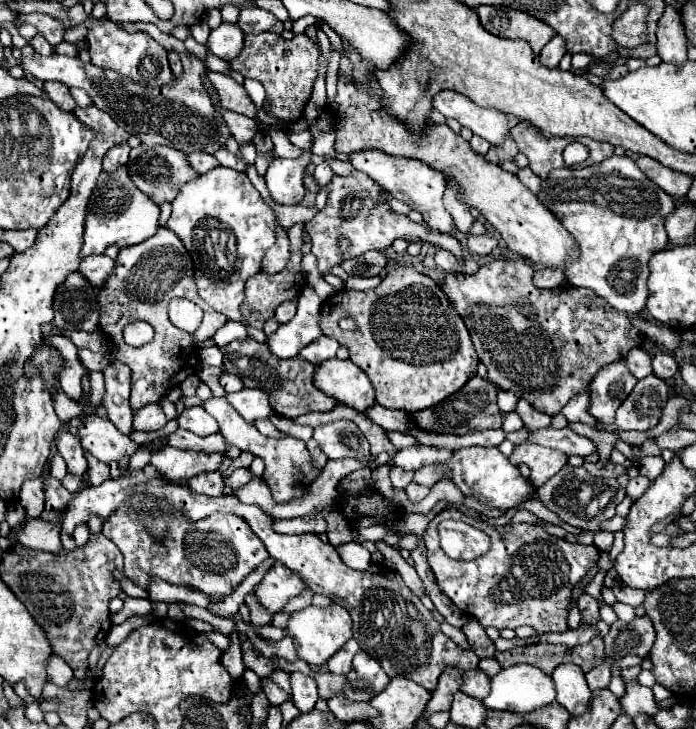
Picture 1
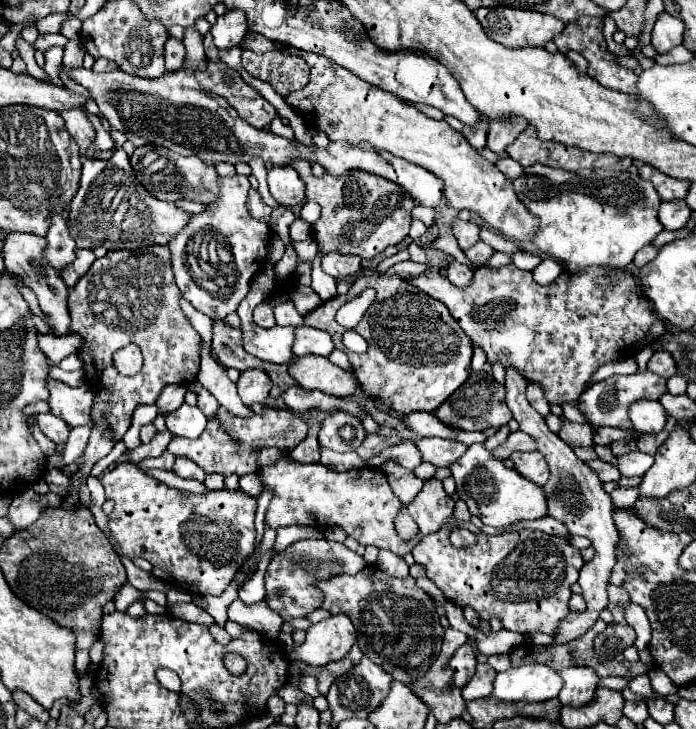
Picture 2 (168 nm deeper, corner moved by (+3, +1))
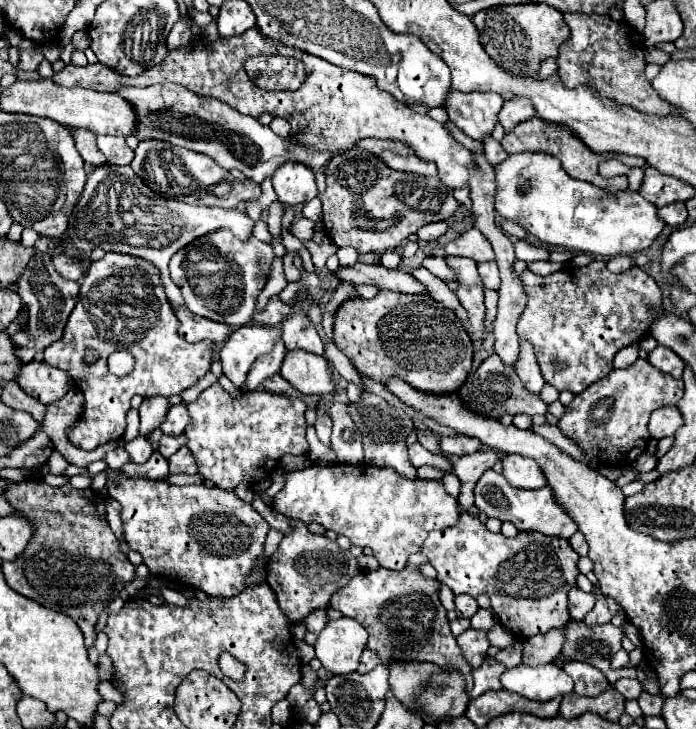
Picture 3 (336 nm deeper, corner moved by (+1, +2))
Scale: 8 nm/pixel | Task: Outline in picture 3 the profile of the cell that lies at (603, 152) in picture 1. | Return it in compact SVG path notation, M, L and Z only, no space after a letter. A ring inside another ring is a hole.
M532 117L532 119L528 119L528 121L518 123L510 133L504 135L502 147L504 147L506 153L522 153L522 151L544 151L544 153L550 153L550 155L554 155L554 157L560 159L562 169L564 169L570 177L580 179L580 181L588 181L588 183L592 183L592 185L596 185L596 187L600 187L600 189L604 187L604 191L608 191L608 193L610 193L610 191L614 193L614 191L628 189L628 177L626 177L626 175L620 175L620 177L614 177L614 179L604 179L604 177L600 177L600 175L598 175L598 165L600 165L602 161L614 157L614 159L620 159L626 167L644 167L644 165L646 165L646 161L640 159L640 157L616 155L616 153L614 153L614 155L594 153L594 151L590 151L568 127L546 123L546 121L542 121L540 117Z

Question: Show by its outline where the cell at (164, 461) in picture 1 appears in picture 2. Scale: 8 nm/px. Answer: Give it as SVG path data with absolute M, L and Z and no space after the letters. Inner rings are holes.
M220 406L216 412L216 418L208 420L208 426L200 438L196 438L196 440L174 438L168 444L168 450L174 456L184 456L184 458L196 462L208 474L220 472L224 476L228 476L228 474L244 476L244 474L258 472L258 468L256 468L258 448L276 446L282 450L292 450L306 438L306 434L308 434L308 424L304 420L300 420L300 416L294 416L292 412L286 412L286 410L268 408L268 410L264 410L264 414L254 414L252 418L238 418Z

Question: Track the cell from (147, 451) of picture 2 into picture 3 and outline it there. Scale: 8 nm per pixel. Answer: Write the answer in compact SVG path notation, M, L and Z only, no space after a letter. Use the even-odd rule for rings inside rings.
M116 447L108 451L102 461L108 465L108 469L120 469L124 463L128 463L128 453L124 453L124 447Z

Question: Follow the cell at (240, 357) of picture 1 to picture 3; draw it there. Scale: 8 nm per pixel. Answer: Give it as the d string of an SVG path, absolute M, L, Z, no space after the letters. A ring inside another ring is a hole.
M174 307L174 313L180 321L178 333L190 343L210 339L212 343L222 345L230 335L230 327L224 327L224 323L216 323L216 321L206 319L206 317L196 317L184 307Z

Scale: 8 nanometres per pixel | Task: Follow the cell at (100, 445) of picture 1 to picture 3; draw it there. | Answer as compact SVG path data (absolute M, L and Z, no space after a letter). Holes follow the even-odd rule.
M30 361L18 371L16 383L30 397L48 405L48 403L54 403L54 401L62 399L64 393L68 393L70 387L66 387L66 385L72 385L72 379L70 379L68 373L64 373L60 369L54 369L48 363Z

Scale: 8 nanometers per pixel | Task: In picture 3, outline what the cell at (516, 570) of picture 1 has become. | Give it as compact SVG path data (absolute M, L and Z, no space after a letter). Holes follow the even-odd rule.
M462 511L456 525L442 531L432 531L428 535L422 553L428 557L430 565L438 571L438 581L448 585L454 591L454 595L468 593L472 597L478 597L480 593L486 593L492 601L492 611L498 615L500 623L508 631L514 631L514 635L520 639L528 639L546 633L550 629L560 629L570 621L566 599L568 591L576 587L576 577L580 575L576 567L580 555L570 547L568 539L548 537L536 531L532 533L524 531L508 539L502 533L490 533L476 515Z

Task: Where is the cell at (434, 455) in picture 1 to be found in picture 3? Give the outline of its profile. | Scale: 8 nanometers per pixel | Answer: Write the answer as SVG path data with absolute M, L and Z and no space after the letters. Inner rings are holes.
M450 435L450 437L442 437L440 439L440 447L444 451L444 455L470 455L480 451L480 441L466 437L466 435Z

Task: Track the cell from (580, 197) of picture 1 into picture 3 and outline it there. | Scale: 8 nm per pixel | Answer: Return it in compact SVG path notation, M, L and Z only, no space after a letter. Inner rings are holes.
M514 153L502 163L494 165L496 171L496 213L504 219L520 223L538 241L564 247L572 253L592 255L634 255L648 249L664 221L658 217L658 207L646 201L638 191L606 193L590 183L568 177L560 161L548 153Z

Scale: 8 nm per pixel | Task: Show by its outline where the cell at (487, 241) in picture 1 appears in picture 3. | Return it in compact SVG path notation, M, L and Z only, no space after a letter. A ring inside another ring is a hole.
M478 263L478 271L480 271L480 279L486 287L490 287L494 291L500 289L500 275L498 275L496 263Z

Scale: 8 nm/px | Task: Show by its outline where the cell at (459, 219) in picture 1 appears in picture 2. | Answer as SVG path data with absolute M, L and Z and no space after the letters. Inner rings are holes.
M456 218L452 222L452 234L458 238L458 244L462 250L470 248L470 244L476 244L480 240L478 232L480 232L480 228L474 222L464 222L460 218Z

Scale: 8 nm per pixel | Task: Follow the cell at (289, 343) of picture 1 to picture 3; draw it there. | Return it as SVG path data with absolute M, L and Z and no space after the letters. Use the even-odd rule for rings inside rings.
M248 325L232 331L232 335L220 349L220 363L224 375L234 383L234 387L240 389L244 385L256 357L270 351L270 347L274 347L276 339L280 337L280 329L276 327L266 329L258 325Z

